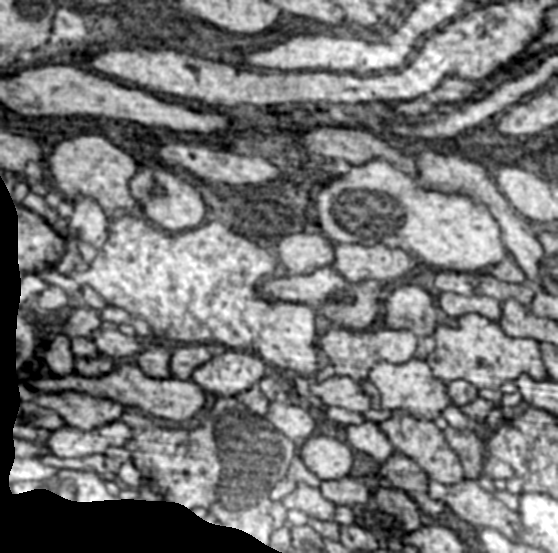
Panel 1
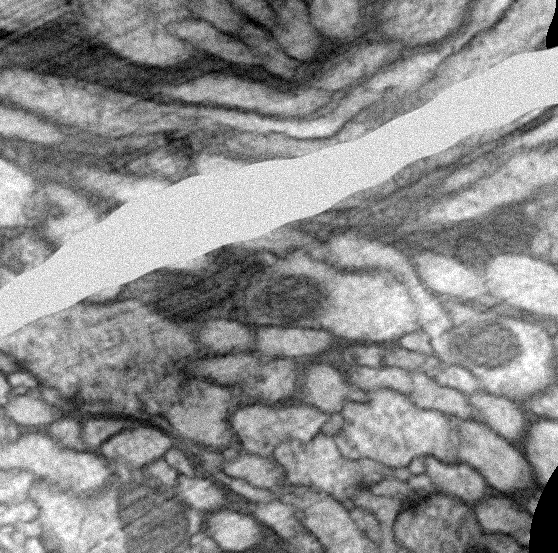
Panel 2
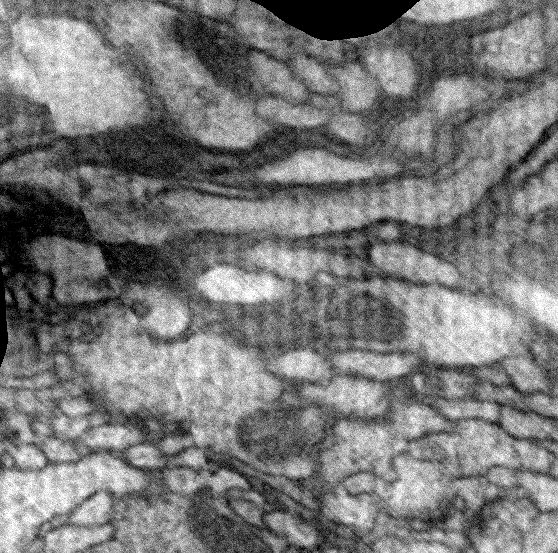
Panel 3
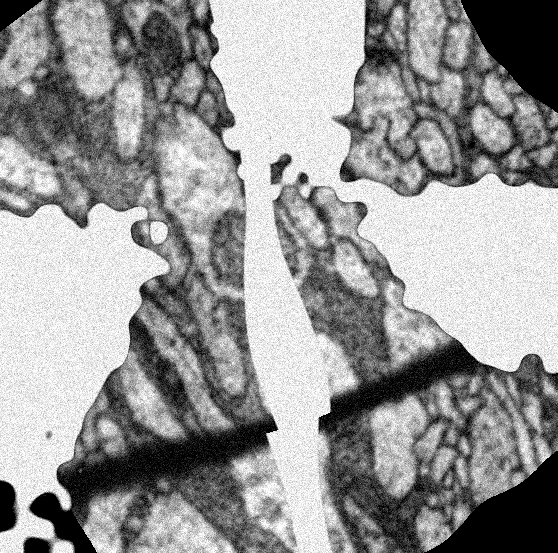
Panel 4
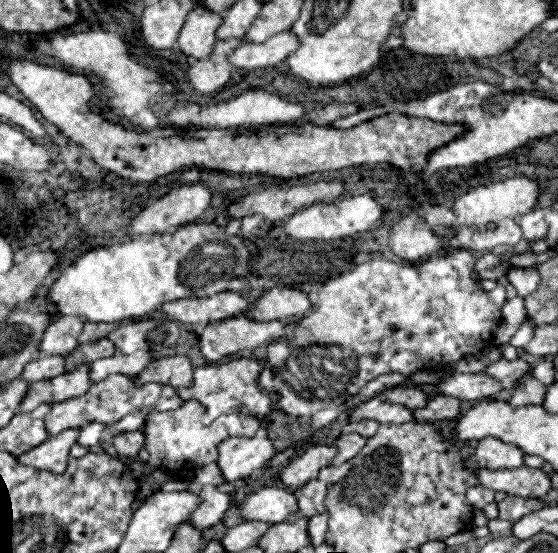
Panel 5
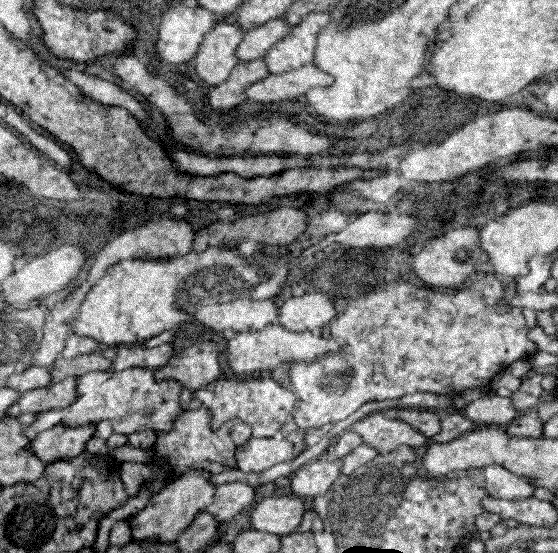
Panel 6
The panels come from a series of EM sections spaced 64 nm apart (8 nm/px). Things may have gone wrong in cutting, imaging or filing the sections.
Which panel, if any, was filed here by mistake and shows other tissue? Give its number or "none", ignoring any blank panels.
none

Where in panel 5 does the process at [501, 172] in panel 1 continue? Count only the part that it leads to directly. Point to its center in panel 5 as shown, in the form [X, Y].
[22, 280]

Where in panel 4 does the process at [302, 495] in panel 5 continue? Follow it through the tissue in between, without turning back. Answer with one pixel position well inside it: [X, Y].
[516, 160]

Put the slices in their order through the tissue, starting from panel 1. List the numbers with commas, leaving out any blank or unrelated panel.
1, 2, 6, 4, 3, 5

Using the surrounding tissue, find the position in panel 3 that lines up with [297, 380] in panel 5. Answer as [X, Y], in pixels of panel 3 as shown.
[299, 442]

